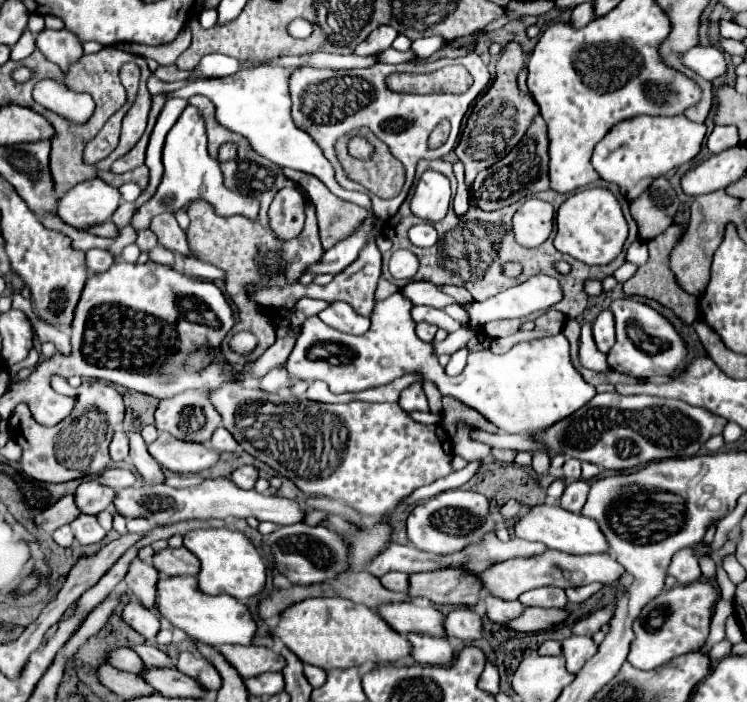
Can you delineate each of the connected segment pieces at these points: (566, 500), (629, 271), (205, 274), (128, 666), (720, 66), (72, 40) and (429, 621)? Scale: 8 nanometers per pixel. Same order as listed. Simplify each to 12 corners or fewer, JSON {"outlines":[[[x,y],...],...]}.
{"outlines":[[[574,480],[560,498],[564,510],[578,514],[586,502],[588,482]],[[626,262],[612,276],[618,284],[626,282],[636,266]],[[195,257],[184,258],[186,272],[211,281],[224,280],[222,270]],[[116,648],[106,662],[140,674],[142,660],[130,648]],[[694,46],[682,64],[716,80],[726,72],[724,56],[714,46]],[[66,28],[42,30],[36,46],[62,70],[82,56],[80,40]],[[414,602],[376,612],[398,634],[444,636],[442,612]]]}

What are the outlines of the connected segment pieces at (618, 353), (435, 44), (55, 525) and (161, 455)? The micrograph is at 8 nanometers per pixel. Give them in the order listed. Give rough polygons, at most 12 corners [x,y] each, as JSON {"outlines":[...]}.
{"outlines":[[[632,298],[612,302],[612,370],[668,376],[686,356],[666,318]],[[440,36],[420,38],[412,42],[415,55],[430,57],[444,44]],[[72,496],[34,518],[34,524],[52,534],[80,514]],[[168,432],[148,452],[176,474],[216,464],[218,452],[172,438]]]}

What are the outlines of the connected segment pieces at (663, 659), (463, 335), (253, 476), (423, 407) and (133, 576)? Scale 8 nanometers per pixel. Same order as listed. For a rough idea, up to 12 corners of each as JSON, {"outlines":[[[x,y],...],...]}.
{"outlines":[[[674,586],[632,622],[628,662],[654,670],[708,638],[718,590]],[[472,328],[452,332],[436,342],[436,356],[452,354],[474,336]],[[242,466],[232,482],[242,490],[252,490],[258,480],[254,466]],[[422,384],[402,392],[400,408],[430,412]],[[140,558],[130,562],[126,586],[154,608],[158,570]]]}

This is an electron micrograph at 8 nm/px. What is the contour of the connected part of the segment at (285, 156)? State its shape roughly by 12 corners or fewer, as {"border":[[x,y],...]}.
{"border":[[288,68],[194,82],[168,96],[208,96],[216,122],[260,156],[312,174],[338,198],[322,150],[290,116]]}

